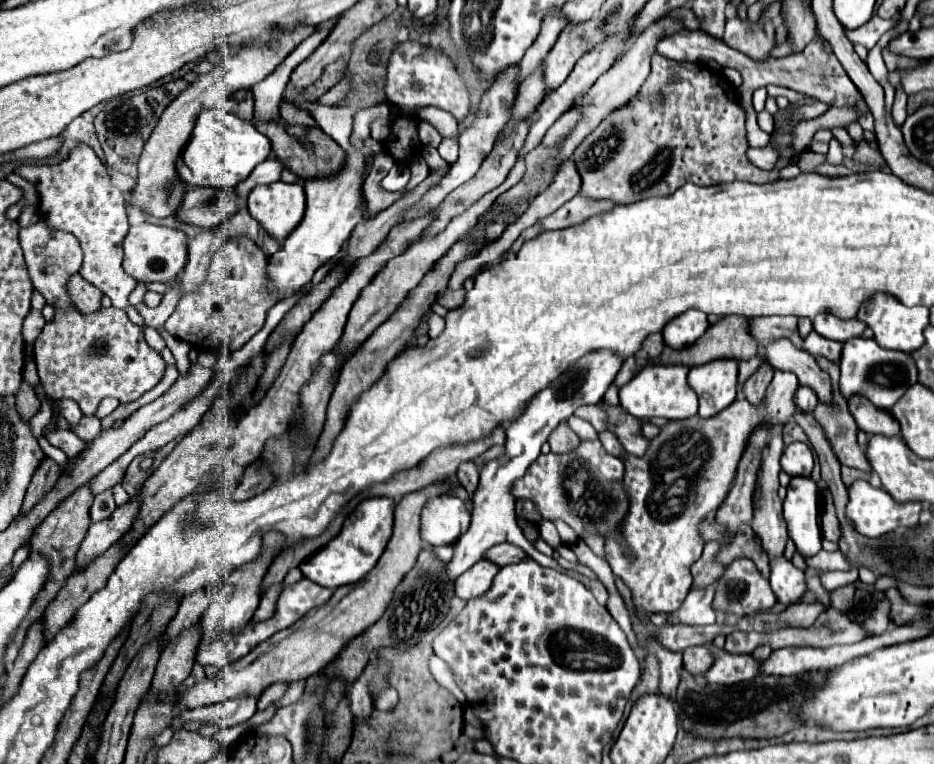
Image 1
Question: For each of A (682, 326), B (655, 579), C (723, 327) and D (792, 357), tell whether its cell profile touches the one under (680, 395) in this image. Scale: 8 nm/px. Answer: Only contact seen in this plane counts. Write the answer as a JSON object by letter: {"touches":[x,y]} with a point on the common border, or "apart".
{"A":"apart","B":{"touches":[683,418]},"C":{"touches":[667,364]},"D":"apart"}

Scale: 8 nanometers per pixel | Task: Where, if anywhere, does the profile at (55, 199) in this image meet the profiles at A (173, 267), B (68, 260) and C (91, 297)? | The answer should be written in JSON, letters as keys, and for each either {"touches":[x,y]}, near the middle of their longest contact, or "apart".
{"A":{"touches":[123,258]},"B":{"touches":[69,233]},"C":{"touches":[90,283]}}

